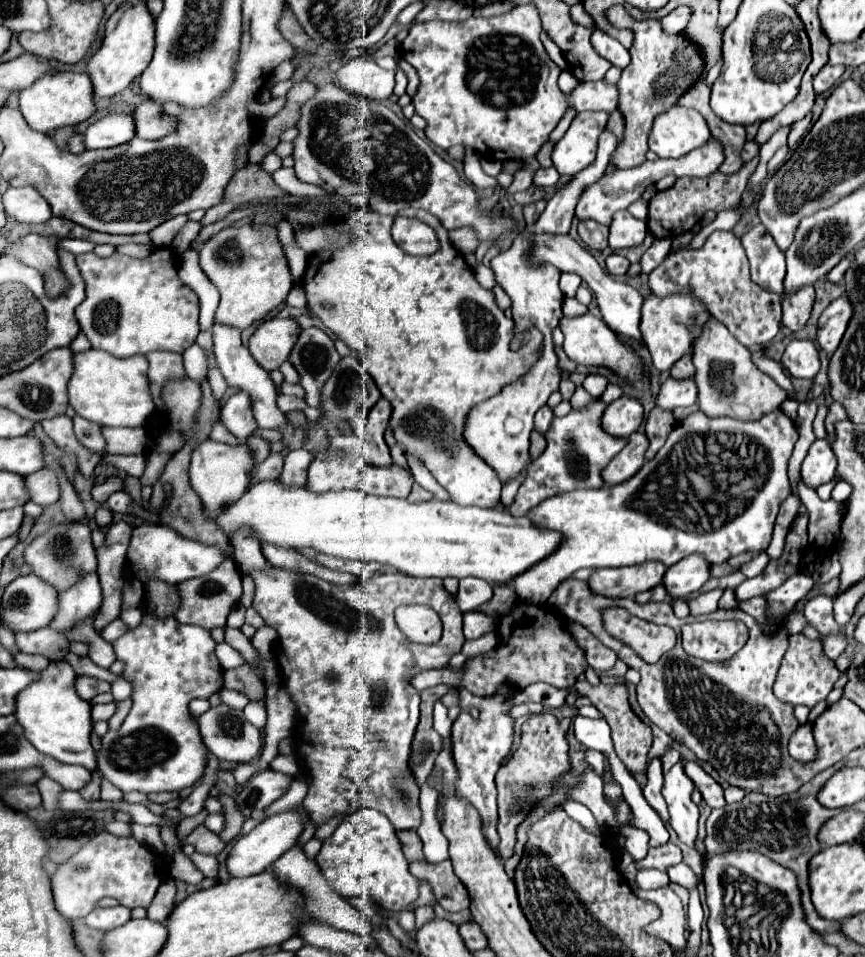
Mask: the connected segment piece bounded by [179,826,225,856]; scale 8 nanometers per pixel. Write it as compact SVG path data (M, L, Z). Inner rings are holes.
M205 826L195 828L189 836L181 838L179 842L181 842L181 844L193 844L199 852L203 852L203 854L213 854L213 856L217 856L217 854L225 848L225 842L223 842L217 834L213 834L211 830L207 830Z

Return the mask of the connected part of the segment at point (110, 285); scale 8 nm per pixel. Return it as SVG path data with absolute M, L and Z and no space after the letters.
M159 248L145 260L135 260L117 252L109 258L101 258L91 252L81 254L77 266L87 290L87 298L77 306L77 320L93 348L105 350L115 358L129 358L135 354L149 354L153 350L181 354L195 342L199 334L199 298L179 280L177 262L171 250Z

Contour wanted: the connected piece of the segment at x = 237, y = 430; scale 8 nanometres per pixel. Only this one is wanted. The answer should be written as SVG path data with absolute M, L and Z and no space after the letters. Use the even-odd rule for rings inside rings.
M243 390L235 392L221 408L221 420L227 426L227 430L231 434L235 434L239 440L249 438L257 430L257 422L255 422L253 410L251 410L249 394Z

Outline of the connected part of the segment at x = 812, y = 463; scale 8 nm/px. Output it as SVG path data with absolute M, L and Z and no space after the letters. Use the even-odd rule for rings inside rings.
M827 438L823 440L815 440L803 460L801 466L801 478L807 486L821 486L829 480L835 478L835 470L837 470L837 458L831 450L831 444Z

